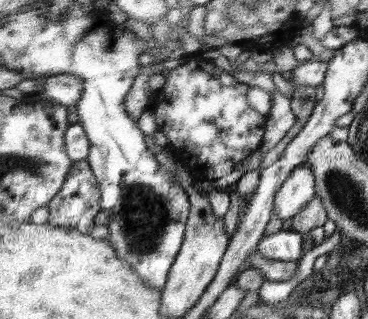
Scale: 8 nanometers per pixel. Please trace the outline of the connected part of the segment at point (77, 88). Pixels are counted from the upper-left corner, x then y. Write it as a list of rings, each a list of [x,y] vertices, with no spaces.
[[[58,74],[47,78],[39,96],[48,95],[58,104],[77,105],[83,96],[83,79],[74,74]]]

